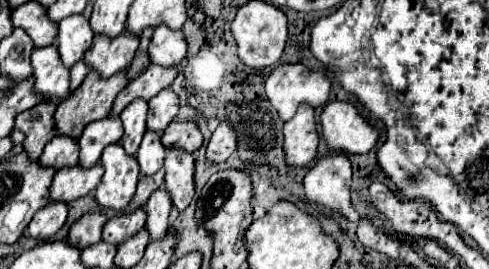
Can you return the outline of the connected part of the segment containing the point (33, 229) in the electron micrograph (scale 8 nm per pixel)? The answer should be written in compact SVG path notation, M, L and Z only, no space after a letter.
M52 201L40 211L36 211L30 225L26 227L26 233L34 239L50 239L64 225L66 215L68 215L68 205L62 201Z

